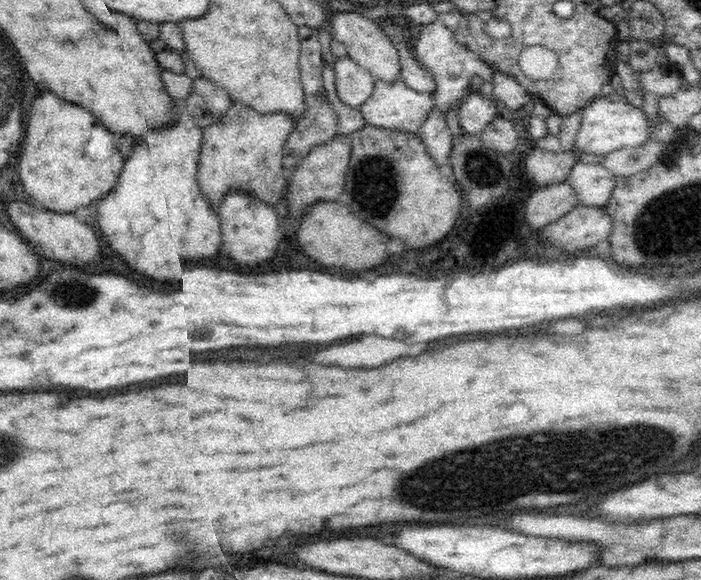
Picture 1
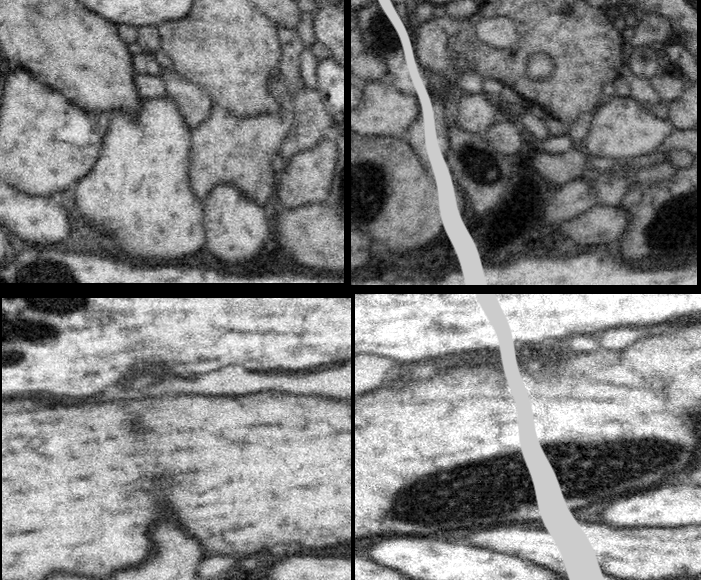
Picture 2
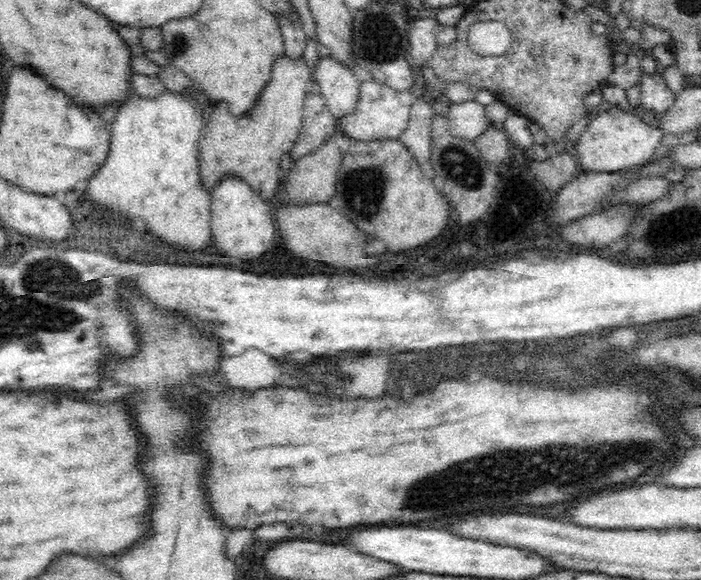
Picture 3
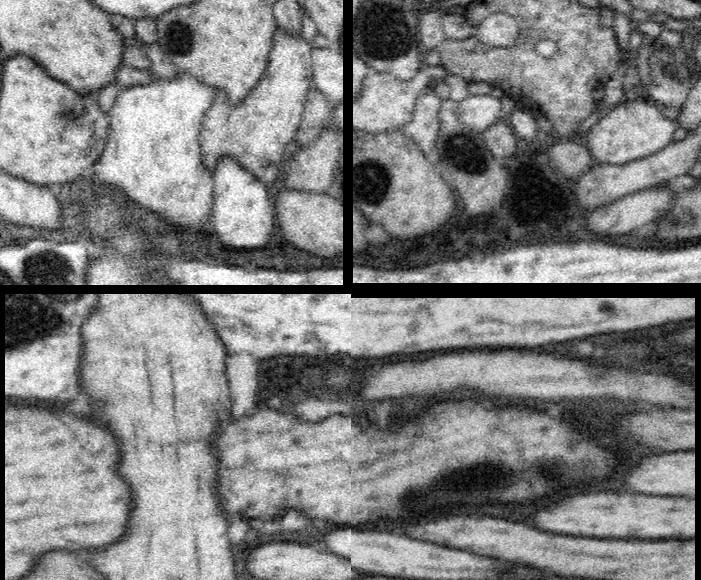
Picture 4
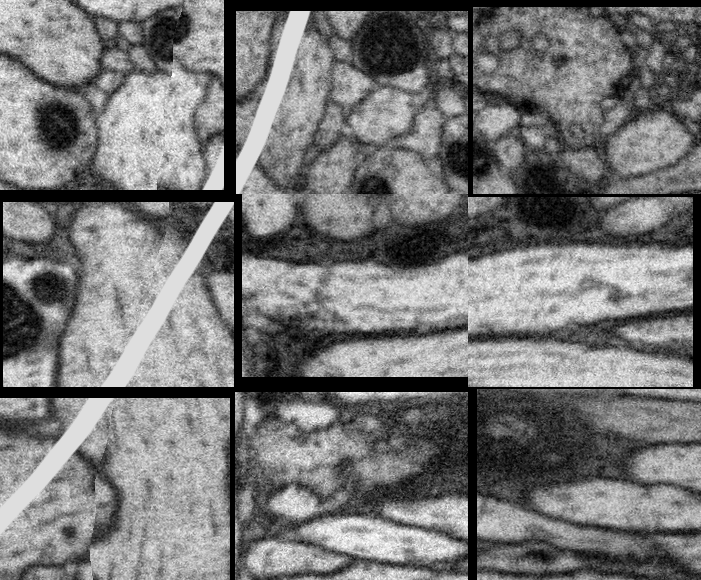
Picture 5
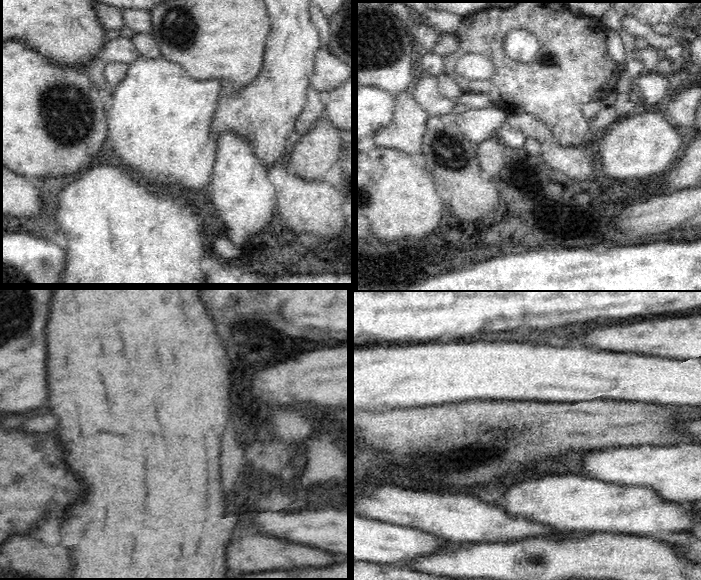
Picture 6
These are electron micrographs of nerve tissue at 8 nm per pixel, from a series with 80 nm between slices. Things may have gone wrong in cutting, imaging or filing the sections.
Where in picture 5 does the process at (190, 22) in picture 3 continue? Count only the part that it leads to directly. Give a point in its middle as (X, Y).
(214, 28)

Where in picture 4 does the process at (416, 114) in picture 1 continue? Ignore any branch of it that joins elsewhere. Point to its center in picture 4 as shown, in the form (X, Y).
(385, 104)

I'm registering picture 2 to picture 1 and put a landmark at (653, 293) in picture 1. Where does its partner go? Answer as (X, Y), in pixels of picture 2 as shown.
(662, 306)

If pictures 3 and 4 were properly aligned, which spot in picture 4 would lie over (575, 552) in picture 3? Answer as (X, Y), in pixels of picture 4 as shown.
(560, 560)

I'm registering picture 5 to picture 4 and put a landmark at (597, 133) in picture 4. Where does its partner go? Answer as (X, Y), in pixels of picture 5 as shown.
(610, 143)

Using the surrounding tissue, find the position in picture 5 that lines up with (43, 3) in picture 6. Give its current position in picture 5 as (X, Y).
(31, 11)

